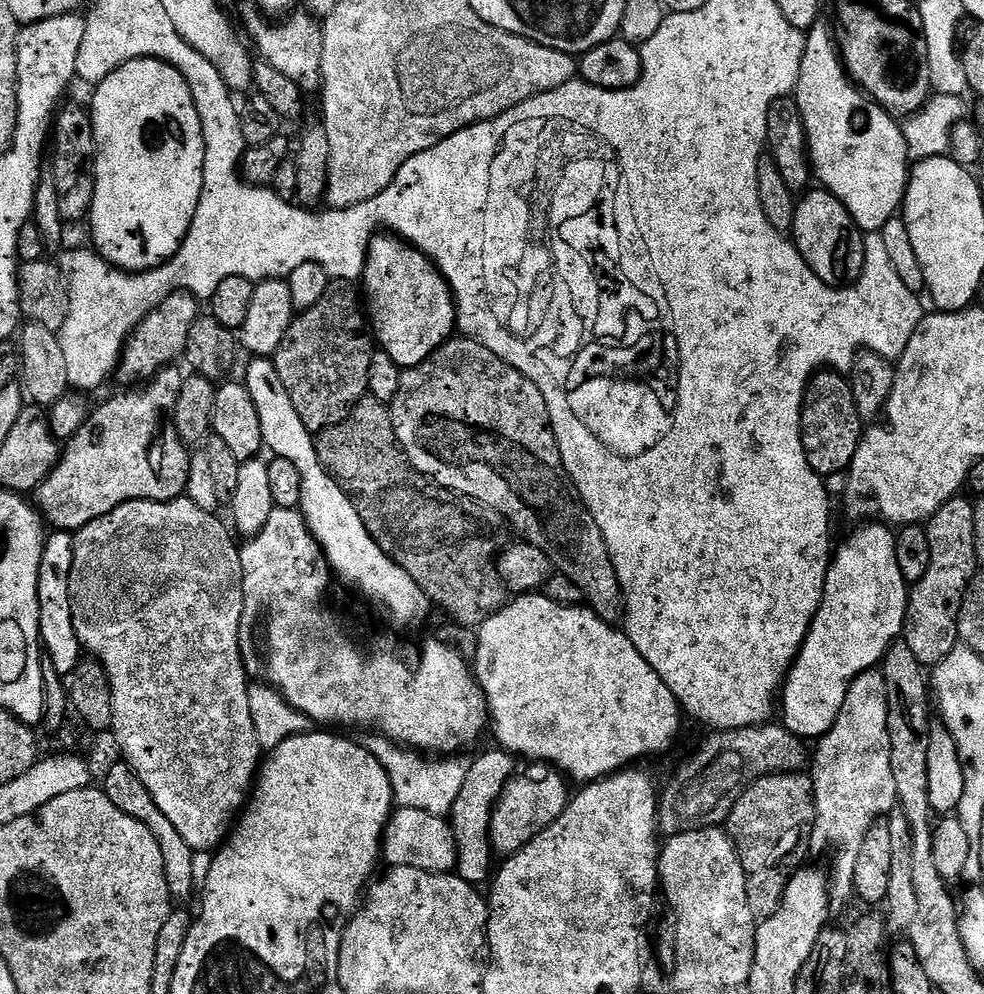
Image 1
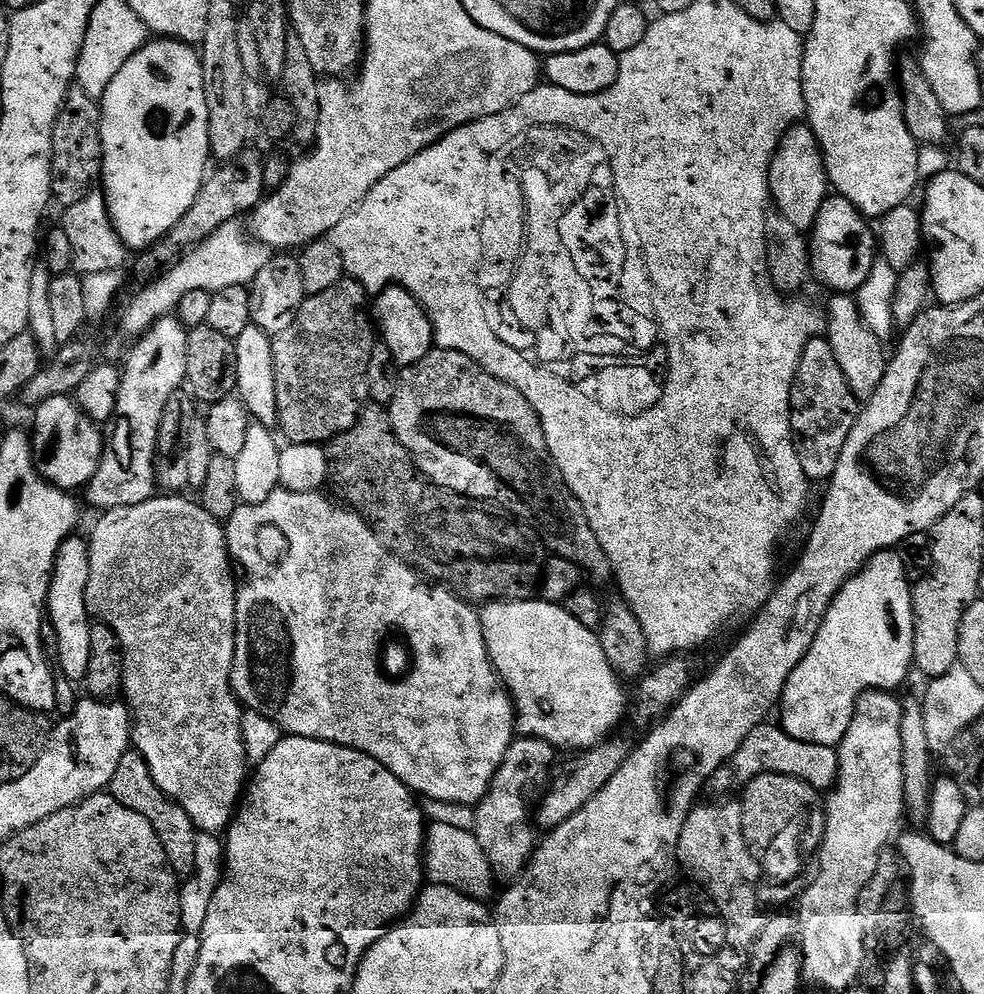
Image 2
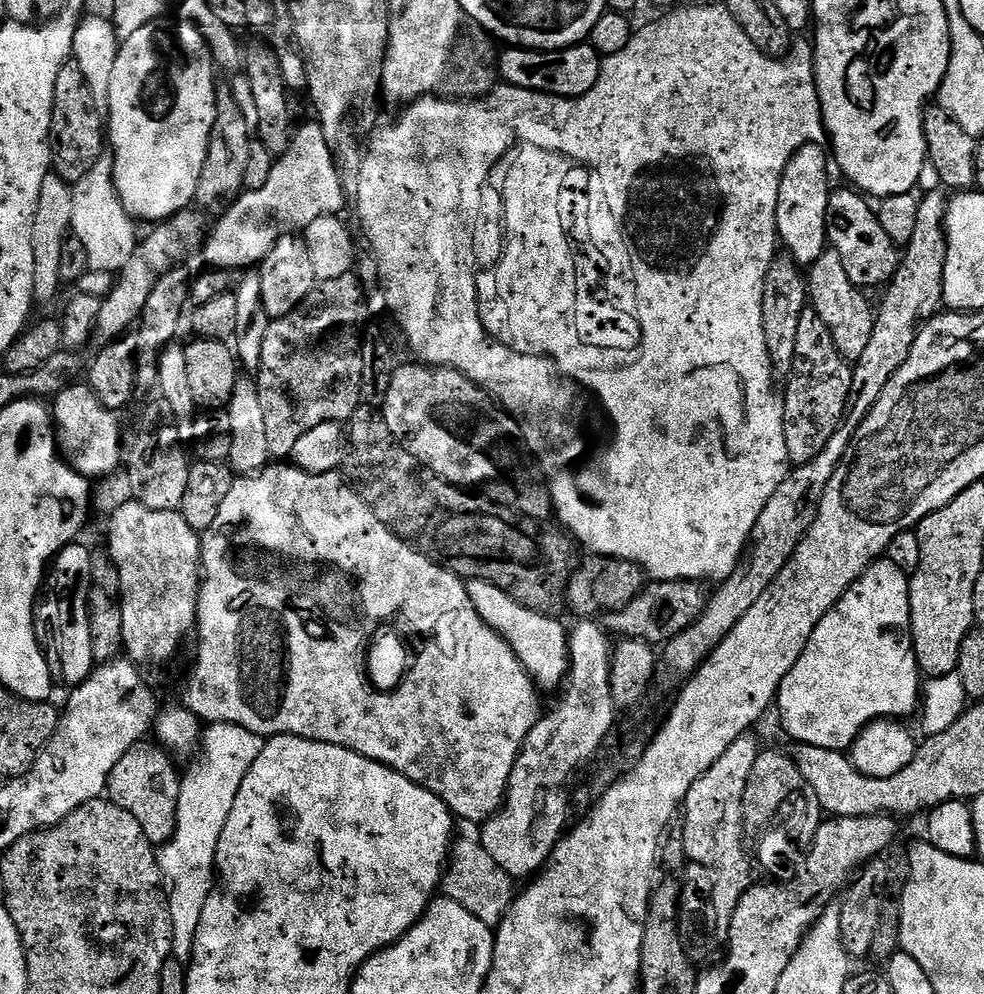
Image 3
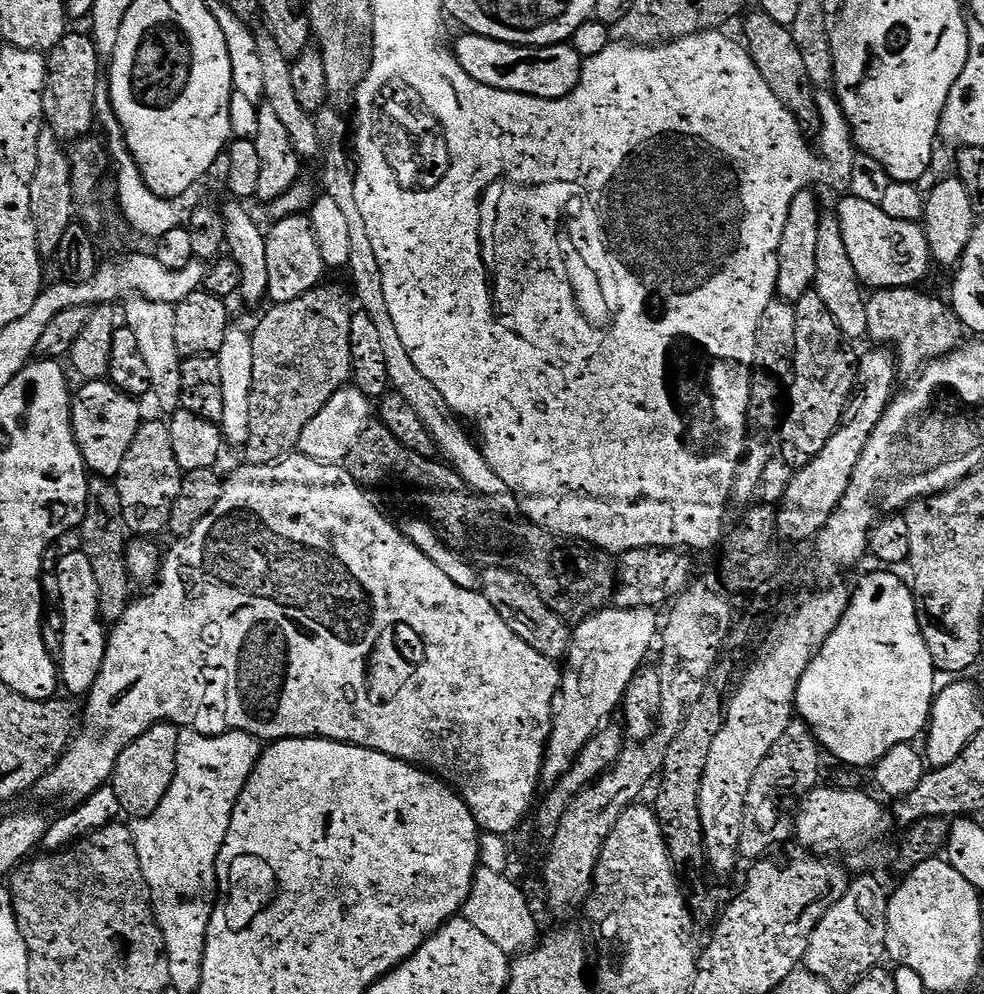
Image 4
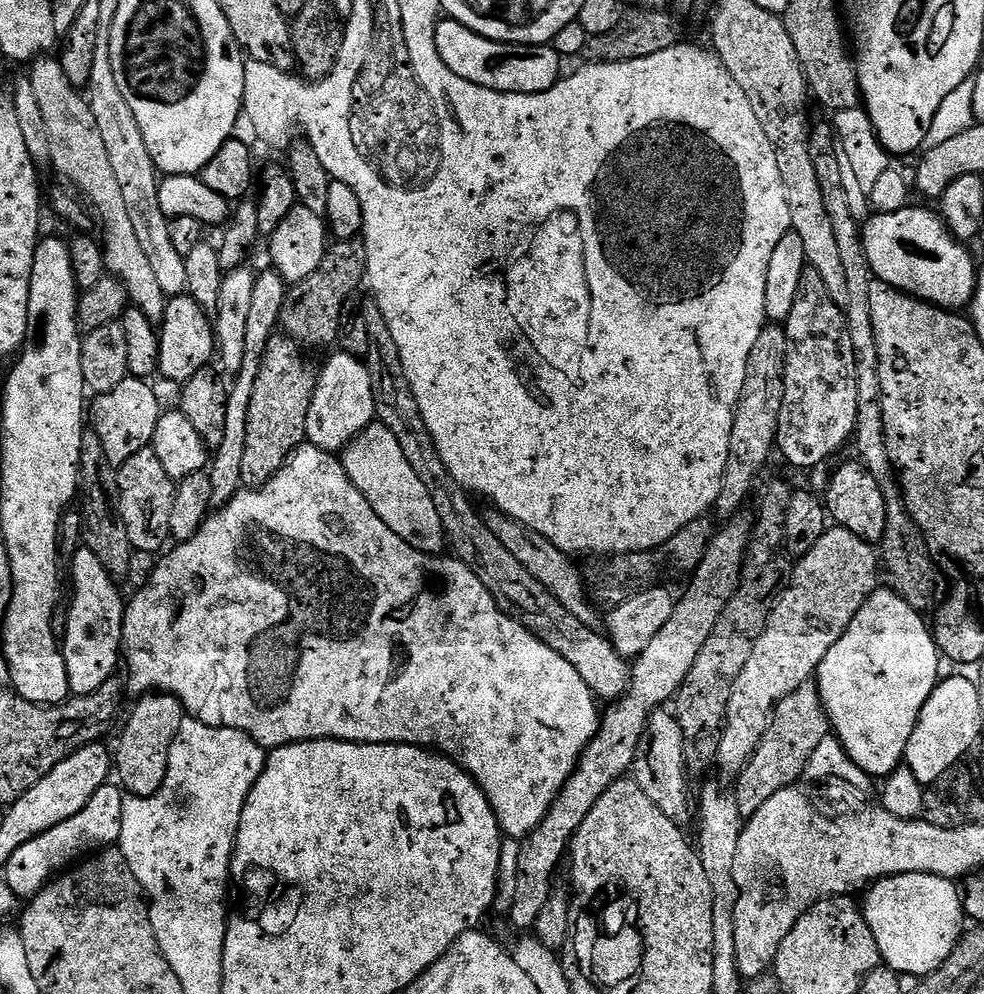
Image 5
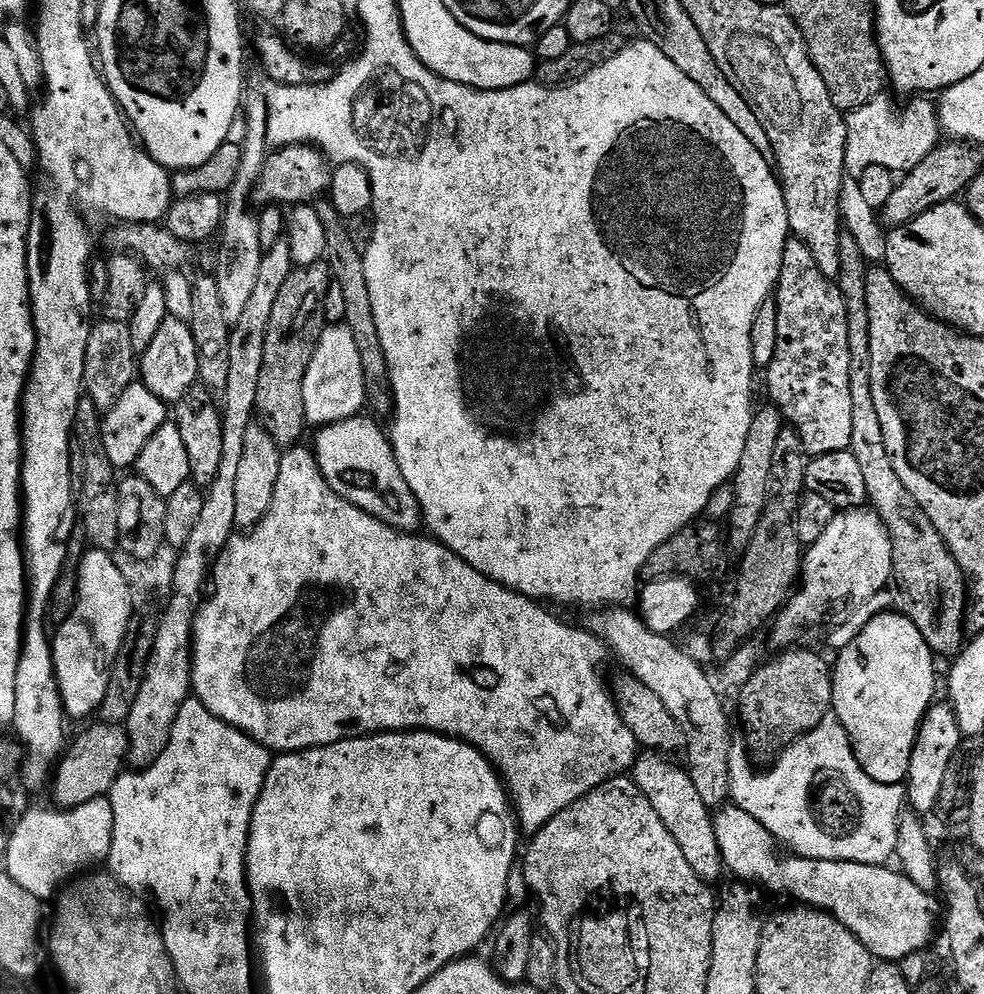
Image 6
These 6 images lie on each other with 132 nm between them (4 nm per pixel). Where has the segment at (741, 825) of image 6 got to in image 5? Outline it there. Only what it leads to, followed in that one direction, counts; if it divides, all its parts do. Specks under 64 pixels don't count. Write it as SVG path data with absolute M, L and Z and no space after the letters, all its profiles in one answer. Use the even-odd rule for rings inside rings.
M928 874L888 876L877 880L867 892L862 904L864 917L878 944L881 961L896 972L928 976L938 970L963 936L963 895L955 881Z

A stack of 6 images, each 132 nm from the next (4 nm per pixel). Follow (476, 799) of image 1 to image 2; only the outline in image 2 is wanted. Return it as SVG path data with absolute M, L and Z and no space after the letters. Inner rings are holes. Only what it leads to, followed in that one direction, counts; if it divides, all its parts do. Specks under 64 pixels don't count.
M533 736L513 739L512 745L508 747L496 767L491 787L475 805L471 831L476 836L478 846L484 852L489 866L501 877L502 875L511 877L537 843L538 836L532 833L532 824L528 821L528 804L524 801L524 787L527 786L532 772L538 771L539 768L553 767L552 755L554 749L550 742L536 740Z

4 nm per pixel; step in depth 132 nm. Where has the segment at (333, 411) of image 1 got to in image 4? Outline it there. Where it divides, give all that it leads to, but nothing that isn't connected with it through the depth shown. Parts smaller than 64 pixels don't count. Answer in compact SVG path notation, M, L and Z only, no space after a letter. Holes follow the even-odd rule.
M317 286L311 288L309 292L302 294L302 298L294 298L294 302L272 304L271 307L269 307L269 312L257 322L256 329L251 329L250 335L252 345L254 346L254 386L250 390L250 438L242 445L242 452L244 452L243 459L247 461L247 463L277 464L278 461L283 460L284 457L293 455L300 447L302 430L306 430L306 426L310 426L310 418L314 418L314 414L318 414L322 410L322 406L326 406L326 402L330 402L330 398L334 398L334 394L338 394L338 390L345 387L352 379L350 322L352 321L354 308L350 303L350 296L347 291L344 293L340 288L324 287L325 286Z

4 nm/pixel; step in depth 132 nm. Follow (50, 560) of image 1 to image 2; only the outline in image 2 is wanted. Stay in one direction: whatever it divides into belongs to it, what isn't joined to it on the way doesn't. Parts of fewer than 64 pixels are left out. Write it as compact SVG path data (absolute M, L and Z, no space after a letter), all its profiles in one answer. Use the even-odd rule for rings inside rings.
M73 534L60 543L52 574L48 582L46 619L54 626L56 647L54 655L60 659L60 668L68 680L81 681L89 661L90 630L92 624L85 606L86 582L88 581L88 542Z

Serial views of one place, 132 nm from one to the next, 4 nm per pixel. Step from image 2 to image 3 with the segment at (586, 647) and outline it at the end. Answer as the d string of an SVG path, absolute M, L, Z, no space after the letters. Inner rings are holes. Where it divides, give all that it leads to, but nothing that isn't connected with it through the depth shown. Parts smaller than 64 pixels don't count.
M470 580L466 584L470 602L478 610L478 614L495 630L503 640L514 650L518 662L530 674L541 693L547 694L561 687L565 676L568 675L568 638L569 633L564 632L561 621L554 616L543 616L510 598L506 590L498 590L490 582Z

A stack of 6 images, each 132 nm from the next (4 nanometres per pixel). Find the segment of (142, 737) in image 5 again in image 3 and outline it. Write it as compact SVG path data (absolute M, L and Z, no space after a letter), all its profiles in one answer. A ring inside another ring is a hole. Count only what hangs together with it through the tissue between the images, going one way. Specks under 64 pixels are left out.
M145 738L130 746L126 754L108 779L106 789L107 799L113 804L122 806L122 810L130 810L134 818L138 818L138 826L142 826L142 834L154 846L163 846L168 843L168 837L176 828L176 807L180 793L181 773L176 773L176 764L173 757L159 743Z

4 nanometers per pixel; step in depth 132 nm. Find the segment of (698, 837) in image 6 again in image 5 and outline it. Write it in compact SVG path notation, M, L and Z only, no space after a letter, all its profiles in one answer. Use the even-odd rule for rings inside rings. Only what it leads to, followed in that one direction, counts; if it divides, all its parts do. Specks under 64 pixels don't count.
M668 710L653 711L648 720L646 738L640 743L638 754L632 763L631 779L636 785L670 818L670 822L688 826L694 820L694 804L688 801L688 780L684 766L684 735L682 726L678 726L675 715Z

